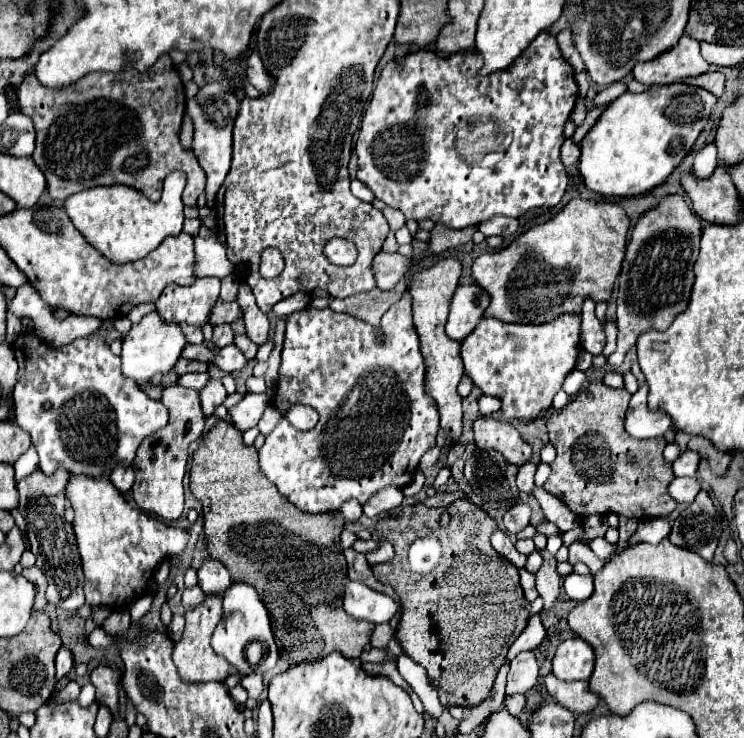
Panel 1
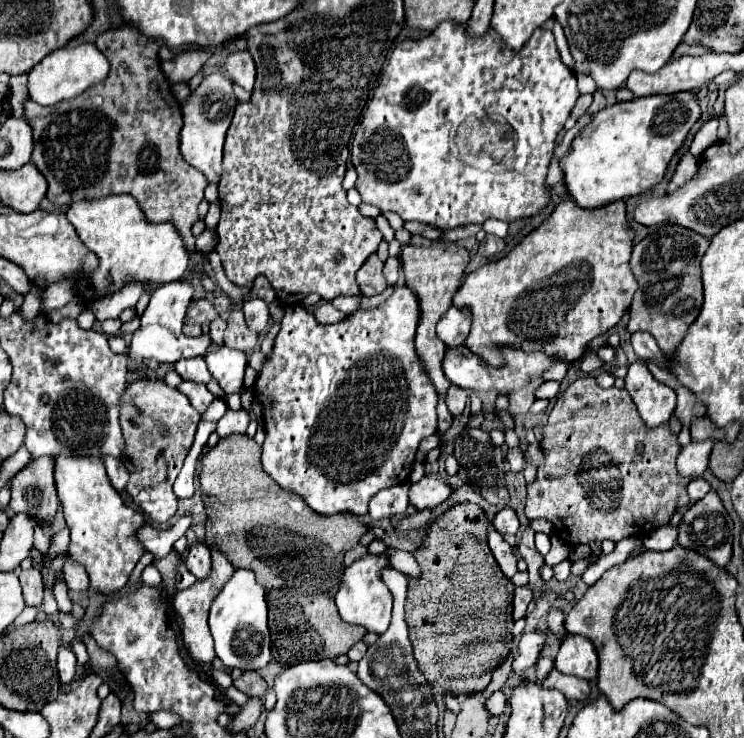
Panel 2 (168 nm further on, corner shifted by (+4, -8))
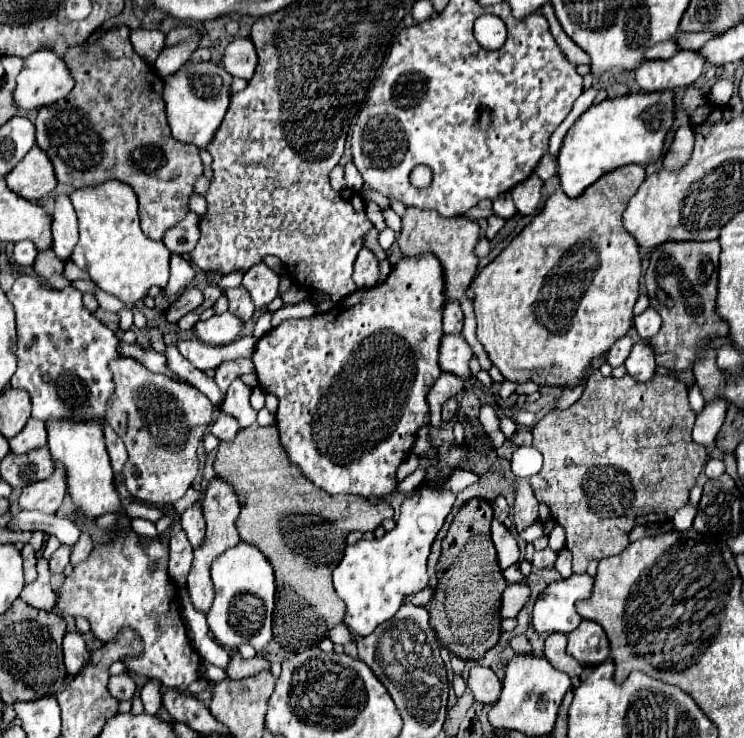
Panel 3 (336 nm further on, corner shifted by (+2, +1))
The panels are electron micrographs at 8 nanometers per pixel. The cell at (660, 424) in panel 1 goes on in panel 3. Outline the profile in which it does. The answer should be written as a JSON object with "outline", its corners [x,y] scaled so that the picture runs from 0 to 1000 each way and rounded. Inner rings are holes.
{"outline":[[[858,461],[849,469],[847,482],[841,485],[839,496],[841,496],[841,507],[849,509],[855,518],[871,518],[882,507],[879,477],[876,472],[871,472],[868,461]]]}

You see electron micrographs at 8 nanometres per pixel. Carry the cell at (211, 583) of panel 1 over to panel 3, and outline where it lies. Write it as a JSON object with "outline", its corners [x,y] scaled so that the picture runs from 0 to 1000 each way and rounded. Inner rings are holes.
{"outline":[[[253,688],[253,691],[242,699],[242,707],[245,707],[247,721],[253,724],[253,732],[255,732],[258,743],[263,745],[263,743],[266,743],[266,737],[272,737],[274,724],[277,724],[272,691],[269,691],[269,688]]]}

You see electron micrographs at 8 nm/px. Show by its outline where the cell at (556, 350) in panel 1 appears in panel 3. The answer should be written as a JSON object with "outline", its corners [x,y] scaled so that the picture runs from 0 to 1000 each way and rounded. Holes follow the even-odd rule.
{"outline":[[[597,453],[591,466],[591,499],[597,504],[613,507],[618,512],[629,512],[629,493],[634,488],[637,477],[632,466],[624,461],[624,455]]]}

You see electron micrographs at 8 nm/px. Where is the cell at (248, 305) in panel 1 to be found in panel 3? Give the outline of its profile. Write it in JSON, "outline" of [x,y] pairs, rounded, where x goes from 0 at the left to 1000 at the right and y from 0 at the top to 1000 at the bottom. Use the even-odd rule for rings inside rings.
{"outline":[[[352,355],[341,358],[341,363],[336,363],[336,369],[328,371],[325,388],[336,396],[341,415],[352,417],[374,401],[374,371]]]}

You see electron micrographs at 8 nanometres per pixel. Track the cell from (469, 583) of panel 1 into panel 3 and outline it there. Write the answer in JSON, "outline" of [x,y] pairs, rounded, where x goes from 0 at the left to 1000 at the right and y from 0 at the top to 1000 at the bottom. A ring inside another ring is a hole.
{"outline":[[[634,675],[616,691],[594,734],[594,751],[586,767],[586,799],[570,821],[578,832],[578,848],[589,870],[605,886],[634,900],[642,900],[675,862],[672,821],[683,789],[669,767],[659,729],[659,707],[661,686],[648,675]]]}

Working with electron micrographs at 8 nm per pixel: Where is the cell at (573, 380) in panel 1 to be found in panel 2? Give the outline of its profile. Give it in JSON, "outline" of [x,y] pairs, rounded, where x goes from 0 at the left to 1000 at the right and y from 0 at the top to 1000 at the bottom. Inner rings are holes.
{"outline":[[[734,516],[734,522],[728,522],[726,530],[720,530],[720,541],[747,538],[750,535],[750,527],[753,527],[753,519],[750,516]]]}

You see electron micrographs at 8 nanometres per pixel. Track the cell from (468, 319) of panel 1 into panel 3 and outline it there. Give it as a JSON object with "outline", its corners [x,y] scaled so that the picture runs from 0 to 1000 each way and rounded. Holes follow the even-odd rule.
{"outline":[[[599,412],[597,415],[597,450],[599,453],[618,453],[621,450],[621,436],[624,436],[624,425],[618,420],[618,412]]]}

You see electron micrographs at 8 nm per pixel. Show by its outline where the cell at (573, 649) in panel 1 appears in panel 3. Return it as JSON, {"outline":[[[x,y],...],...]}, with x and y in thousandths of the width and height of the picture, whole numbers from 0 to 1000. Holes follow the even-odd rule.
{"outline":[[[782,840],[780,848],[763,859],[761,883],[774,892],[780,900],[801,902],[817,892],[817,864],[801,843]]]}

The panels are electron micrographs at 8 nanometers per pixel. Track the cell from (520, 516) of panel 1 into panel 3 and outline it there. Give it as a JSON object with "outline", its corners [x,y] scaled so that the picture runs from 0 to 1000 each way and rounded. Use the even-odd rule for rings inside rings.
{"outline":[[[675,672],[664,678],[664,702],[672,705],[672,707],[685,702],[685,686],[683,686],[683,680]]]}

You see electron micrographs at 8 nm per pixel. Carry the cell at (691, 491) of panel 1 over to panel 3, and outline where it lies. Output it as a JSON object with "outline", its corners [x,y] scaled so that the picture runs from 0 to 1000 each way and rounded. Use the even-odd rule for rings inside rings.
{"outline":[[[954,621],[954,623],[949,626],[949,631],[946,631],[946,642],[949,642],[952,650],[962,650],[962,648],[968,648],[968,645],[973,642],[973,629],[970,629],[970,623]]]}

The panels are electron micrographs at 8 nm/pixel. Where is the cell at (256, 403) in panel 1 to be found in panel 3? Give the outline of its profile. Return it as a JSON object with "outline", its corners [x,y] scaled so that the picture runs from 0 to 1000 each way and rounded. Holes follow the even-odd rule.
{"outline":[[[298,558],[298,561],[293,561],[293,566],[288,569],[282,585],[285,585],[290,593],[296,593],[296,596],[315,596],[315,591],[320,588],[320,583],[323,583],[320,569],[317,569],[315,564]]]}

